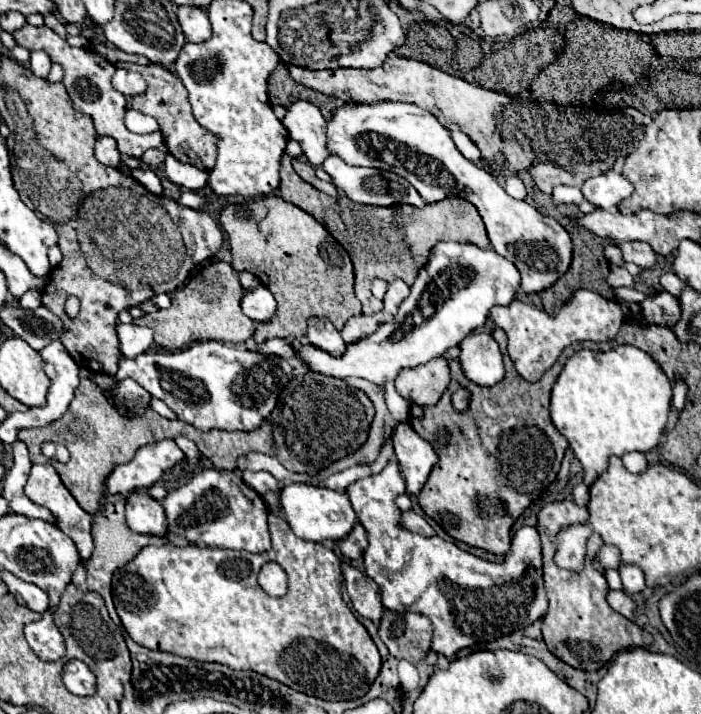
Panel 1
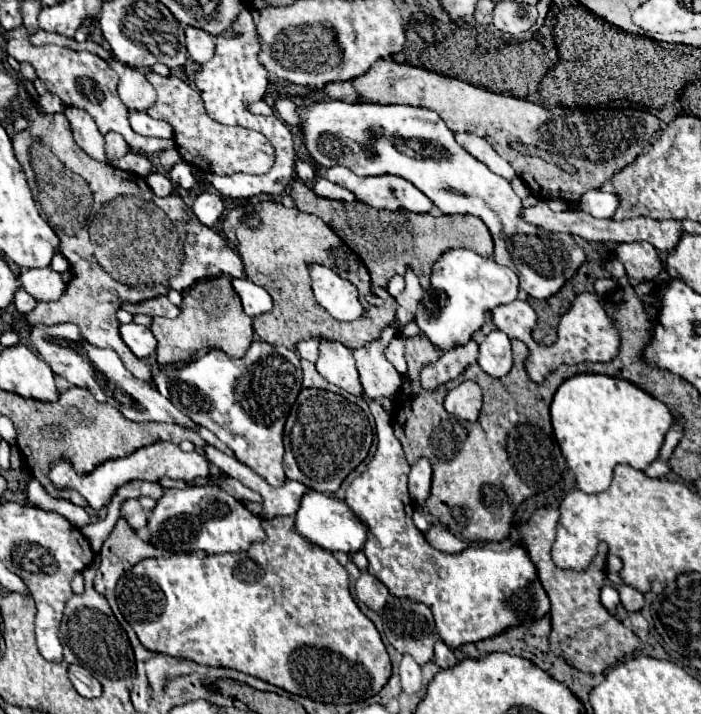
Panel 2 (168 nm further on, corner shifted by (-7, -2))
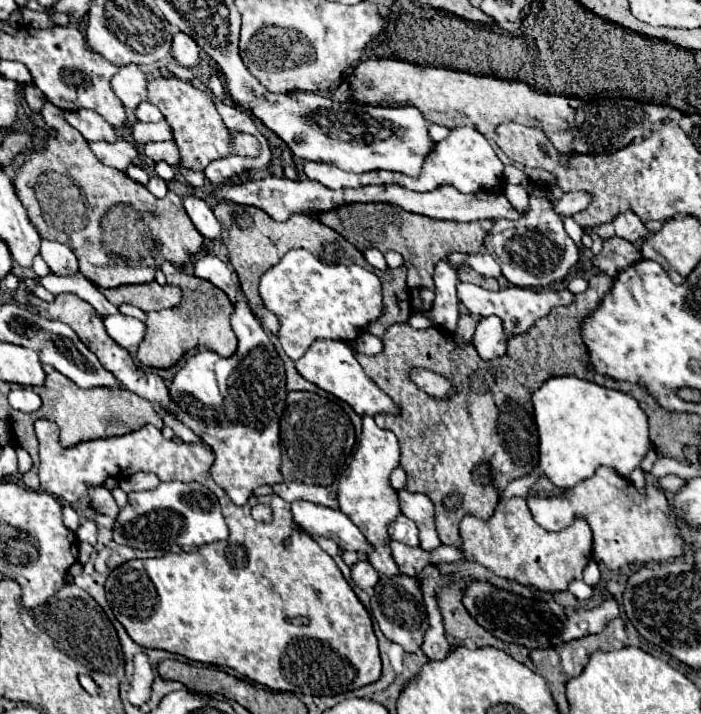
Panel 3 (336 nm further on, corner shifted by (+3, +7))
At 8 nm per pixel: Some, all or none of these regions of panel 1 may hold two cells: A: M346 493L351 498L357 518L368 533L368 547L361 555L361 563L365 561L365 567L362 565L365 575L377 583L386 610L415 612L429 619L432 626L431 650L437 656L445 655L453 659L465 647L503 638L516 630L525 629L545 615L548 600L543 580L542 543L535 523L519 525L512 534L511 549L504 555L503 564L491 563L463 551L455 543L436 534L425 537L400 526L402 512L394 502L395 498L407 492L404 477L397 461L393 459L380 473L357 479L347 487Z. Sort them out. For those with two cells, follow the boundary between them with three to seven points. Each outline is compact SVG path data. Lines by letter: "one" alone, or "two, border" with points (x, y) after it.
A: one

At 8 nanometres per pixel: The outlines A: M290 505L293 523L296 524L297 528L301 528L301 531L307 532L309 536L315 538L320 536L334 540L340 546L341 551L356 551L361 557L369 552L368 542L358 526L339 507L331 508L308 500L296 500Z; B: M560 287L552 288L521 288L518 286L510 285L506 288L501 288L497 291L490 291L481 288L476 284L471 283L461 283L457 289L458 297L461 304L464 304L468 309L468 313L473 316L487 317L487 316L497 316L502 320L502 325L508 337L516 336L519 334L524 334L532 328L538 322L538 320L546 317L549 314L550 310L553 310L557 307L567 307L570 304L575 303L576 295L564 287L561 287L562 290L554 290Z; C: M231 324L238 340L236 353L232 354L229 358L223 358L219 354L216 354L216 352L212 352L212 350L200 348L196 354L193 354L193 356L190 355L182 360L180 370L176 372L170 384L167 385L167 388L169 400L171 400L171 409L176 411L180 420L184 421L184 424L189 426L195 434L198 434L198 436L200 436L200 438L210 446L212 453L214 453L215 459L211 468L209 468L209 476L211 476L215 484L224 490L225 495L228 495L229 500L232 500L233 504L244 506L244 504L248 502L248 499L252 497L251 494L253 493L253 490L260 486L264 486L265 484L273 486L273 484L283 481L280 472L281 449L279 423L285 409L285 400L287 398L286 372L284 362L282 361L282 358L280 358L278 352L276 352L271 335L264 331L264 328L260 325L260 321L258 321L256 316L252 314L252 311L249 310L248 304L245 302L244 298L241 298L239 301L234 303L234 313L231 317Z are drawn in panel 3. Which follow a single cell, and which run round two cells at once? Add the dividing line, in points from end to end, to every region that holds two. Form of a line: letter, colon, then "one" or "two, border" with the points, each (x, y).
A: one
B: one
C: one

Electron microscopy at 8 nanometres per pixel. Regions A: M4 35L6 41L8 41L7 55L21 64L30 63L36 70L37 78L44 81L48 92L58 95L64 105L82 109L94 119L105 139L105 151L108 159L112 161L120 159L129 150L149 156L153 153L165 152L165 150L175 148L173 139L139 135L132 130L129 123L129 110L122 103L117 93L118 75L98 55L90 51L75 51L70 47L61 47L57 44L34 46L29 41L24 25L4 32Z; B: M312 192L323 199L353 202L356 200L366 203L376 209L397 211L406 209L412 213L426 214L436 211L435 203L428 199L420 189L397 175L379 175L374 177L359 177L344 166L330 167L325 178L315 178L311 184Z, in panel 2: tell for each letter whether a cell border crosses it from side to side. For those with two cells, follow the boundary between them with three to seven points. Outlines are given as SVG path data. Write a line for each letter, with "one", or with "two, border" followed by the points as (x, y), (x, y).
A: two, border (103, 136), (109, 131), (117, 132), (124, 139), (129, 149)
B: two, border (324, 178), (347, 188), (357, 199)

